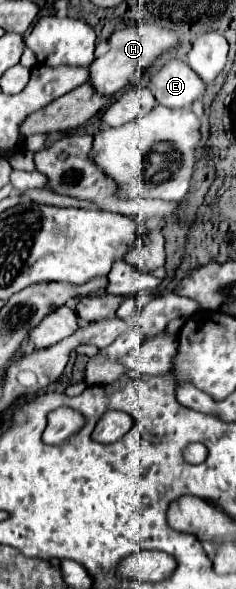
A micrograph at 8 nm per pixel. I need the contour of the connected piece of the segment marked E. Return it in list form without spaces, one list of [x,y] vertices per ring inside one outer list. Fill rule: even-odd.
[[[170,59],[156,75],[152,75],[154,97],[160,105],[170,109],[190,109],[194,101],[206,93],[206,83],[190,71],[180,59]]]

